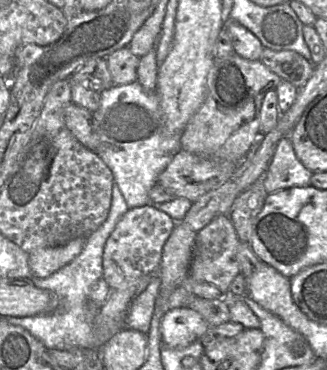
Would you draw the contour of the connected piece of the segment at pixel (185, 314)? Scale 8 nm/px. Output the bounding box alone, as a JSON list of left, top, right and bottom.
[161,307,210,349]

